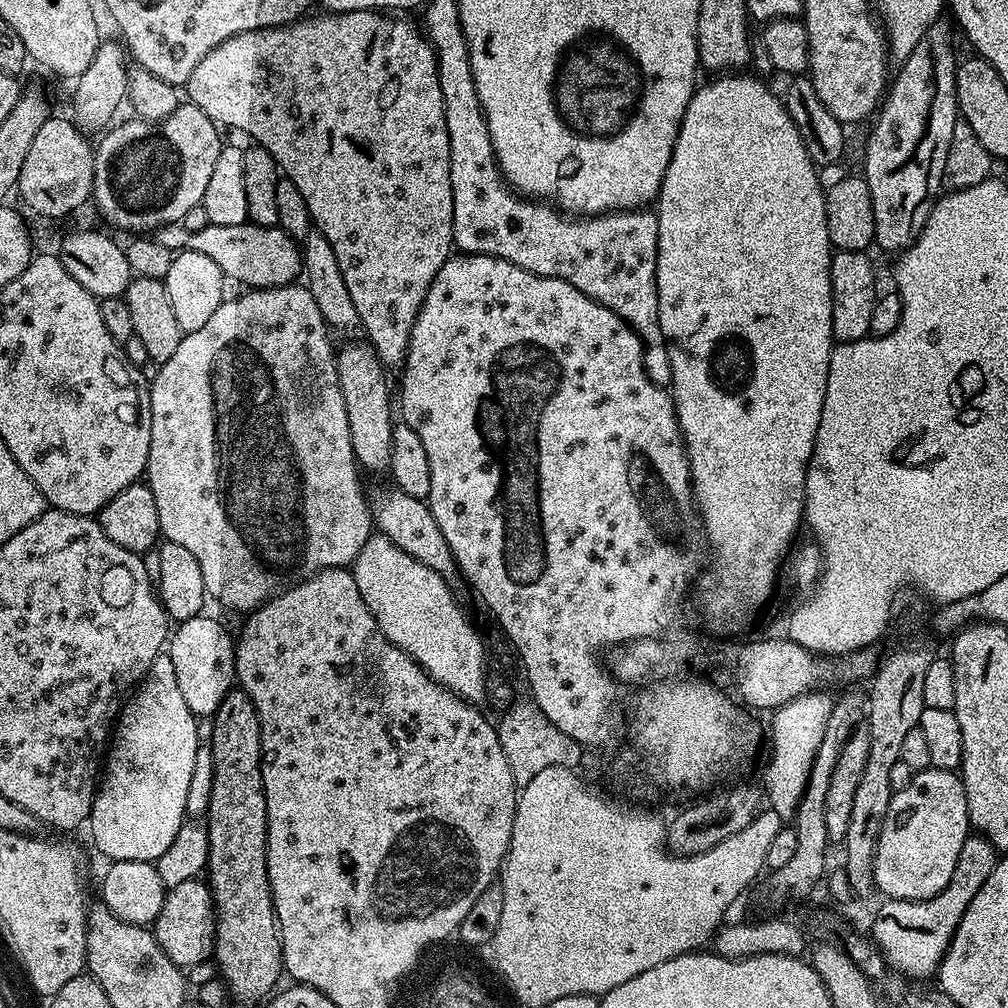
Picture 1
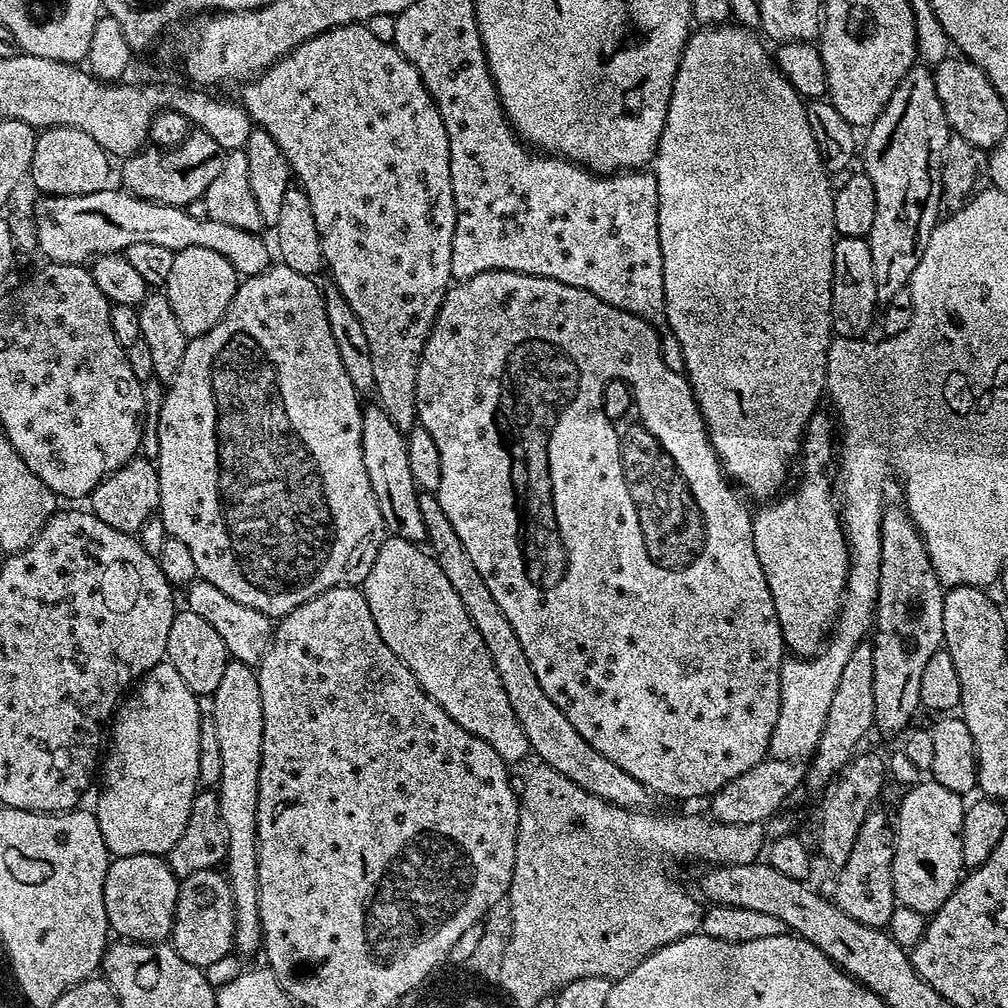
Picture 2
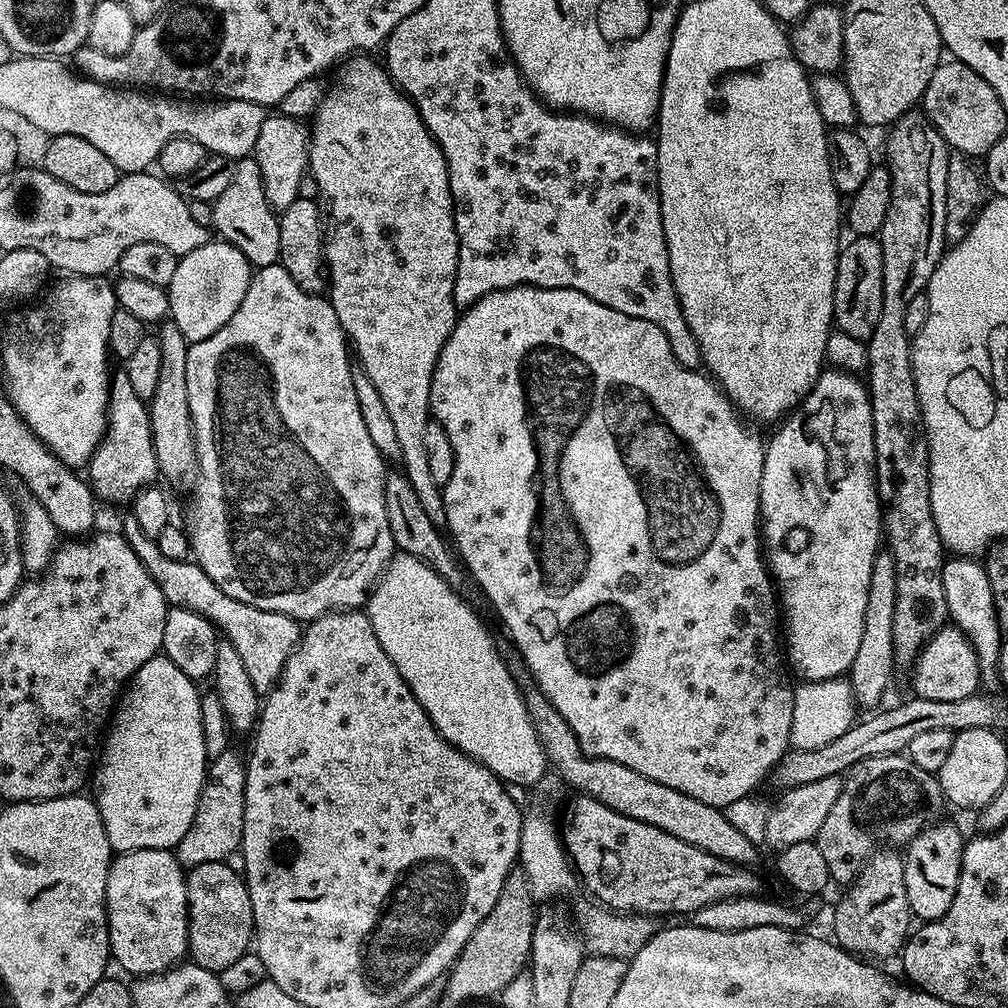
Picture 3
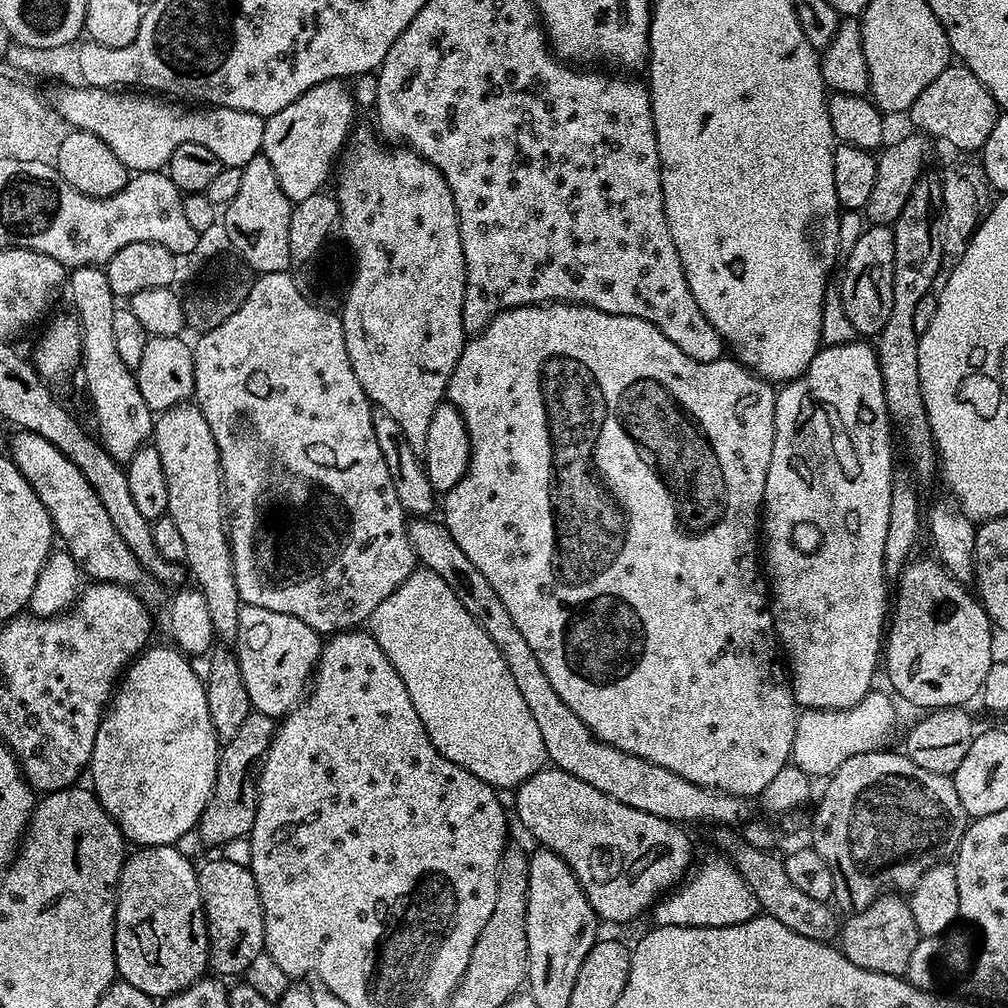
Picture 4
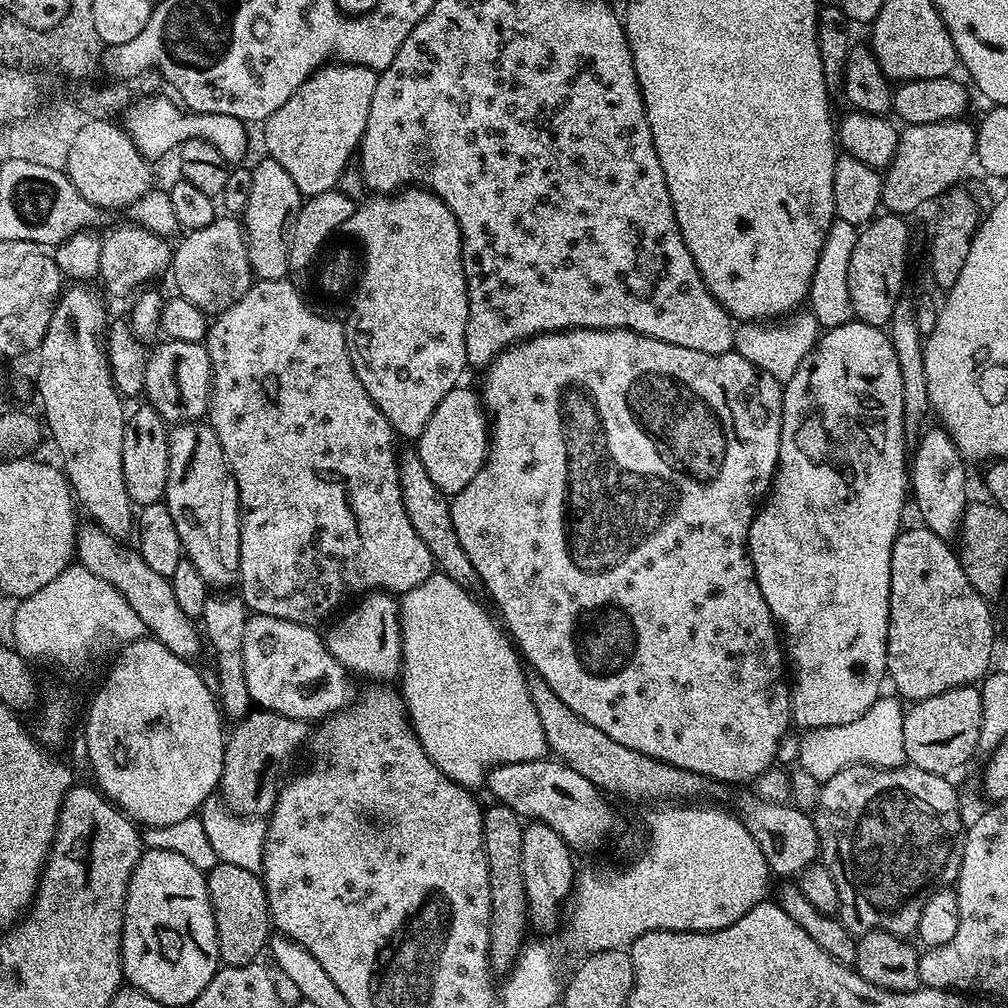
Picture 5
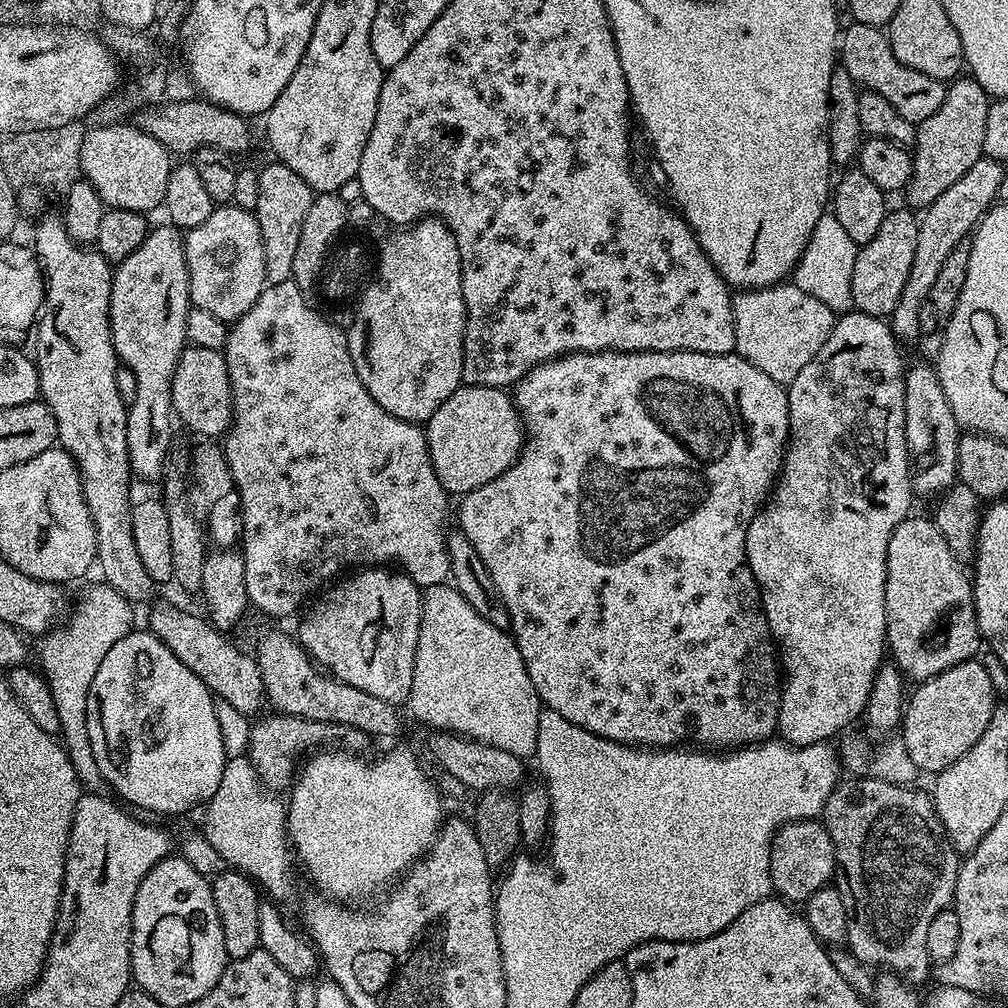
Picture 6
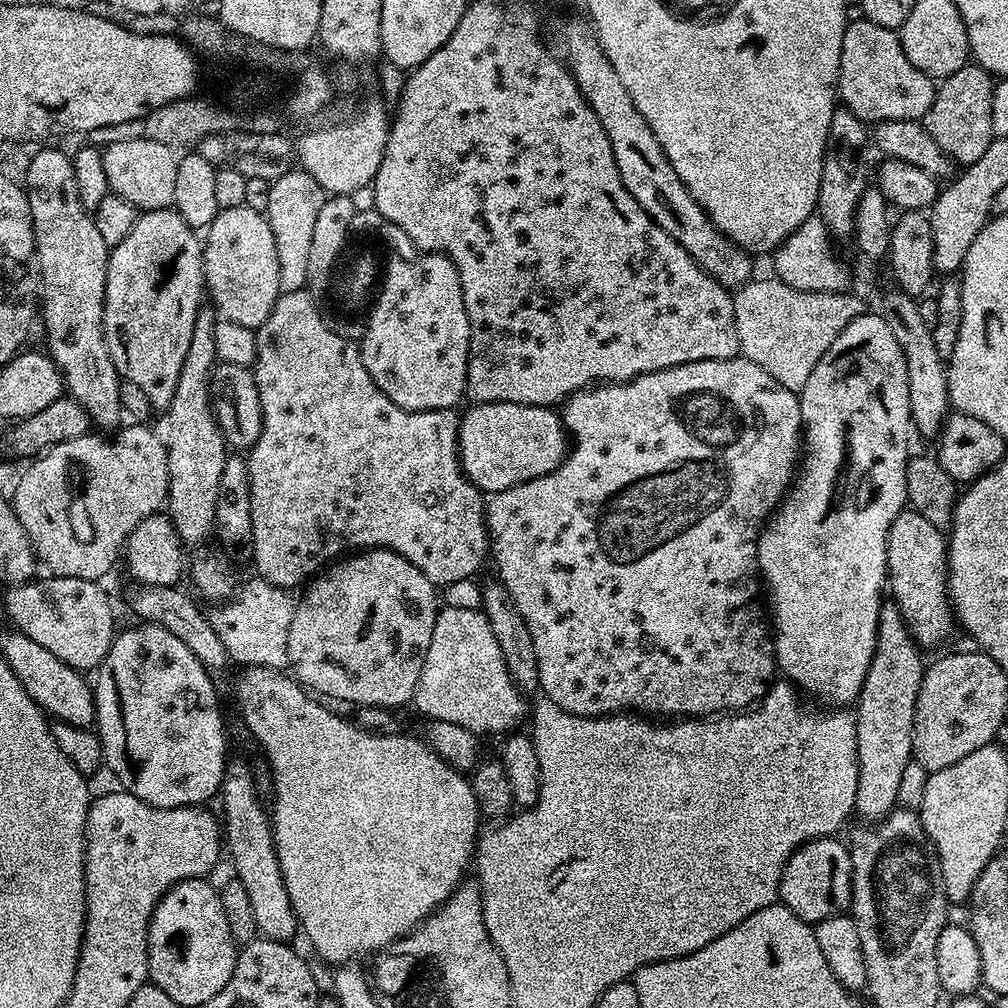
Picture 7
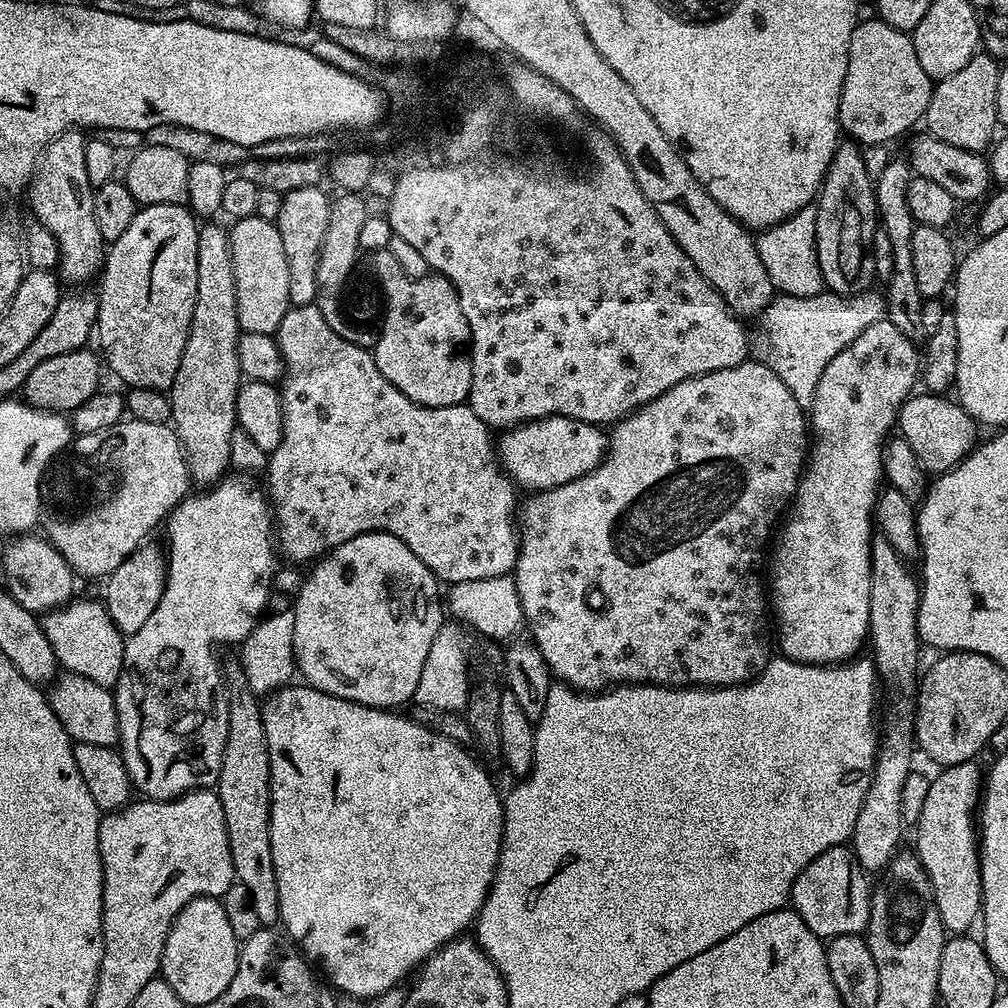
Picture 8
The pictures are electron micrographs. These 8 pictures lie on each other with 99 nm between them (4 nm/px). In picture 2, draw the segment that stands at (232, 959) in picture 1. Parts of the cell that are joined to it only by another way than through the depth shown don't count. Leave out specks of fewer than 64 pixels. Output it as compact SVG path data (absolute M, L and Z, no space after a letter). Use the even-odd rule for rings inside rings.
M229 659L226 671L222 673L222 682L218 690L210 697L214 730L218 734L218 747L222 753L222 778L218 785L220 798L220 820L224 824L224 836L228 839L226 857L226 875L230 894L234 902L234 948L241 957L247 958L251 952L259 953L264 935L258 914L258 842L256 841L256 811L258 810L258 782L260 781L260 763L262 762L262 690L258 690L256 668L243 664L241 660Z

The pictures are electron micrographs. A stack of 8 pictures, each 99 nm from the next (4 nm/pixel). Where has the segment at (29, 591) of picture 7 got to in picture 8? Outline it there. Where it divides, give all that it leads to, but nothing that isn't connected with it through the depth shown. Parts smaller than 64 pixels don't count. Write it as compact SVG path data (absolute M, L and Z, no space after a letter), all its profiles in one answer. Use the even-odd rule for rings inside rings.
M73 598L61 608L43 613L42 627L56 655L57 665L64 672L72 672L82 678L90 678L103 688L112 688L124 671L124 646L126 637L110 618L99 599Z

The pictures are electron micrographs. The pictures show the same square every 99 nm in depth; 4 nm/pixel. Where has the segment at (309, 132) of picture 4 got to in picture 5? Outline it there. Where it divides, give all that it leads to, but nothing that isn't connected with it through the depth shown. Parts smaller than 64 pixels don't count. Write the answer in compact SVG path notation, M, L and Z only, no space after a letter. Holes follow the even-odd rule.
M329 62L323 68L316 69L308 76L298 90L285 104L278 106L274 114L263 121L264 144L268 147L267 155L278 166L286 169L286 174L294 178L294 186L298 186L301 197L333 191L348 163L353 163L357 155L360 139L366 130L366 118L370 118L370 98L374 98L374 86L378 73L361 64L342 64Z

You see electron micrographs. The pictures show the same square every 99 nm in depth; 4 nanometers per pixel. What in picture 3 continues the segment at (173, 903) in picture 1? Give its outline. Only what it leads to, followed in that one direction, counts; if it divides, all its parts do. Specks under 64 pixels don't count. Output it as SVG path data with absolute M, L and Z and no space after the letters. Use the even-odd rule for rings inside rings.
M225 861L202 862L186 872L186 898L188 899L188 956L191 963L211 972L220 973L245 955L254 944L254 910L250 906L250 890L243 875L230 870Z

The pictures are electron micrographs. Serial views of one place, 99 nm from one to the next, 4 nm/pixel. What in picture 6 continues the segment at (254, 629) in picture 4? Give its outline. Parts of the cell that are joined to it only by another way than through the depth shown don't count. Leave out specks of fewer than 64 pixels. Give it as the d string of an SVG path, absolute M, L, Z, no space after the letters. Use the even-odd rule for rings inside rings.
M272 632L260 640L260 649L254 652L254 659L260 666L260 678L266 700L273 704L277 713L286 716L301 716L307 720L349 724L362 730L370 738L396 736L400 732L400 716L397 705L374 698L344 684L338 679L318 670L299 640L284 632Z

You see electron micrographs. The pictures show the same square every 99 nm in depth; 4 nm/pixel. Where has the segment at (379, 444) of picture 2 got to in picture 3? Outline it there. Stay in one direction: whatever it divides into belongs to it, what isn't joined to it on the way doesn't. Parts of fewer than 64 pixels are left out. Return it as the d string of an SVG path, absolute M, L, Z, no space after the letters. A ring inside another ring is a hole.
M402 474L389 475L384 481L386 486L386 514L390 518L390 534L394 538L397 549L430 566L454 591L463 593L464 587L470 584L469 577L454 551L453 545L447 539L440 537L441 529L430 517L422 505L418 502L418 494L414 494L414 486L410 486L408 479Z

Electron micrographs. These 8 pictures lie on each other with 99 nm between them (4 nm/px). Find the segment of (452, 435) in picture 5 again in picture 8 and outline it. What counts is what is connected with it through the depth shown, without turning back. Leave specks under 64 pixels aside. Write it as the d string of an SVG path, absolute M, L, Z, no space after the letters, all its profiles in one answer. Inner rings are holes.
M547 416L507 429L498 440L500 467L517 489L544 492L590 474L604 461L608 436L603 427L565 416Z

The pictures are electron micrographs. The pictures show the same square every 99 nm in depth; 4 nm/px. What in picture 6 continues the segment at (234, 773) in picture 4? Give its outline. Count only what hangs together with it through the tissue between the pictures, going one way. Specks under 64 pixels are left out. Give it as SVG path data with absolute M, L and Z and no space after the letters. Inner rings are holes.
M261 715L259 717L261 720L249 730L248 749L246 749L247 758L255 768L260 783L267 789L291 789L302 761L309 754L316 754L328 749L335 750L341 756L360 758L365 755L364 751L370 744L370 737L365 732L349 724L318 722L317 720L307 720L301 716L271 715Z

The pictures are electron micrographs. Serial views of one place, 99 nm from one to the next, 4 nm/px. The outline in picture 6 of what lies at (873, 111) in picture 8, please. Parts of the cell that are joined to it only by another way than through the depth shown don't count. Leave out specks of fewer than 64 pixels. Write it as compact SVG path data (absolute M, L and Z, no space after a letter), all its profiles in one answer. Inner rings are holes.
M855 22L849 25L845 32L843 29L838 40L838 60L850 74L853 82L861 89L882 94L882 98L886 98L886 102L890 102L890 106L894 106L894 110L902 114L902 118L906 118L906 122L919 126L926 118L930 118L930 114L934 114L934 110L938 110L938 106L942 106L946 98L948 90L945 81L930 78L918 70L910 70L905 64L898 62L898 58L894 58L894 50L888 41L887 31Z

